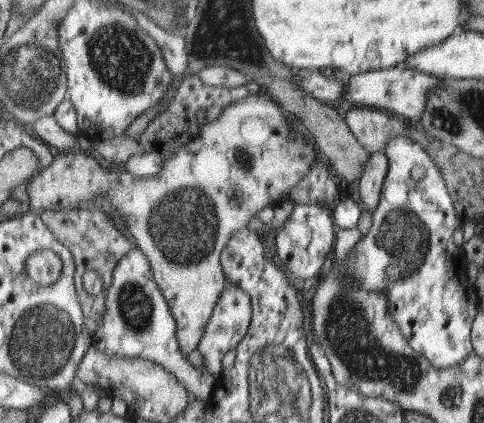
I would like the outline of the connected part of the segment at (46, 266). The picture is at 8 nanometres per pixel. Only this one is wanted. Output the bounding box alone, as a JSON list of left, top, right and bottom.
[26,250,62,287]

